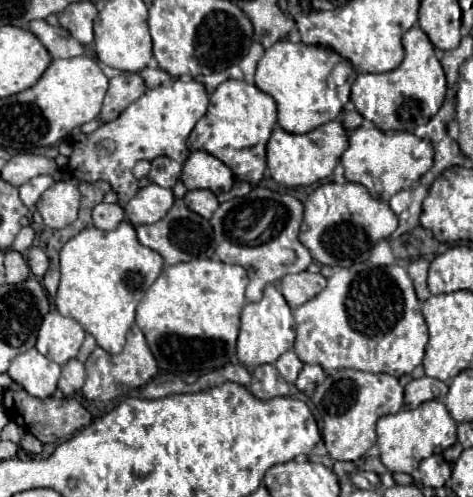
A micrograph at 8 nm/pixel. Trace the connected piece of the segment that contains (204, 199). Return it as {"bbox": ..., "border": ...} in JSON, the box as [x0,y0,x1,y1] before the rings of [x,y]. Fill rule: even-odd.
{"bbox":[183,191,219,219],"border":[[[187,191],[183,201],[191,211],[195,211],[207,219],[211,219],[211,213],[219,207],[219,201],[217,201],[215,193],[211,193],[211,191]]]}

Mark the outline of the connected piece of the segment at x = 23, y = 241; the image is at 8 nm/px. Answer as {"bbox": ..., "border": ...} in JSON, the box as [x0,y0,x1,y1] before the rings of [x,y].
{"bbox":[13,227,33,253],"border":[[[23,227],[21,231],[19,231],[19,235],[15,237],[15,241],[13,241],[13,249],[15,251],[19,251],[19,253],[23,253],[23,251],[27,251],[29,247],[31,247],[31,243],[33,243],[33,229],[31,227]]]}

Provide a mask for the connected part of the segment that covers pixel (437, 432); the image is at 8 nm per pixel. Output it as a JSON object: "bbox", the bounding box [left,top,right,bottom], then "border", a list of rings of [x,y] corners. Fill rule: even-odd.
{"bbox":[377,401,457,473],"border":[[[425,401],[417,409],[403,409],[393,415],[383,415],[377,421],[377,447],[381,451],[381,463],[391,473],[413,473],[423,459],[435,453],[443,453],[457,441],[457,423],[451,419],[447,407],[441,401]]]}

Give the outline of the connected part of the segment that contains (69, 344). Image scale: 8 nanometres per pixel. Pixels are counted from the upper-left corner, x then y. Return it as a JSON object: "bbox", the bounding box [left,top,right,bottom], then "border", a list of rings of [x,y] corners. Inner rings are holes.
{"bbox":[35,309,85,365],"border":[[[51,309],[43,317],[35,347],[47,359],[59,365],[65,365],[69,359],[77,357],[83,337],[85,337],[85,331],[75,319],[63,317],[57,309]]]}

